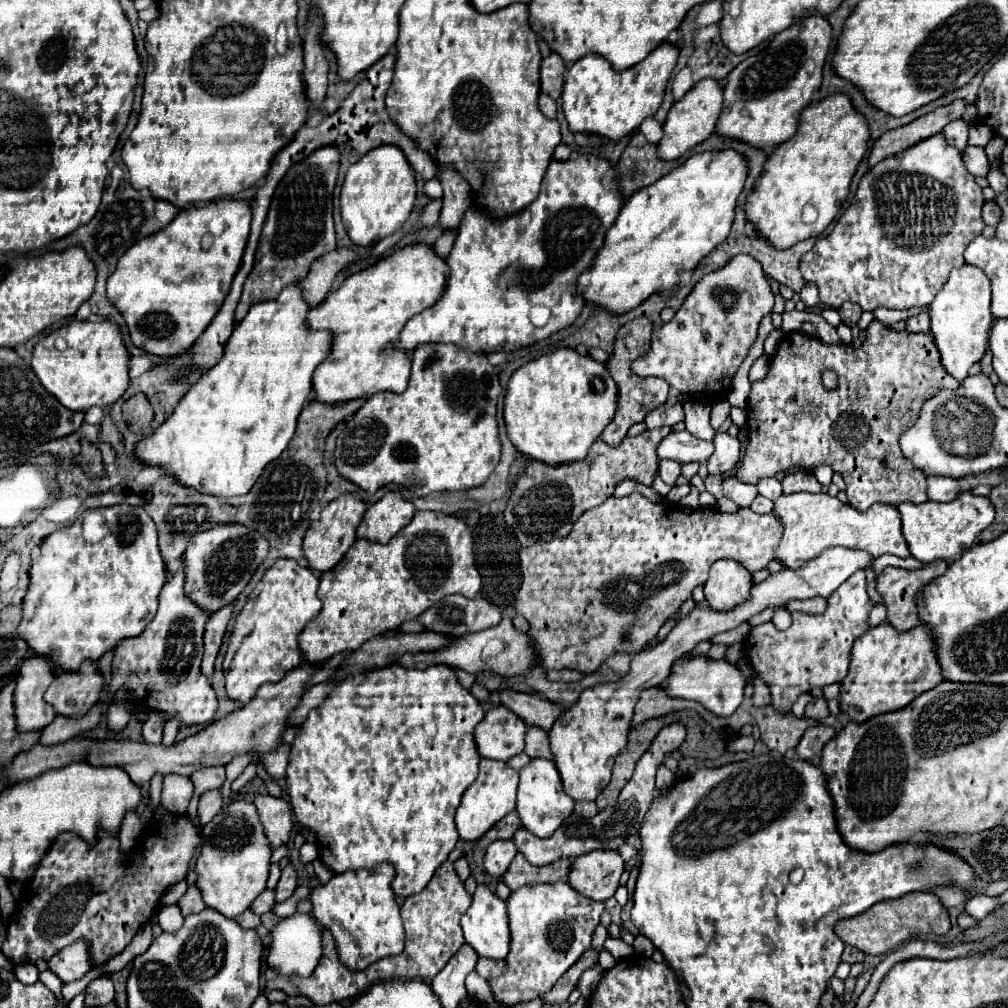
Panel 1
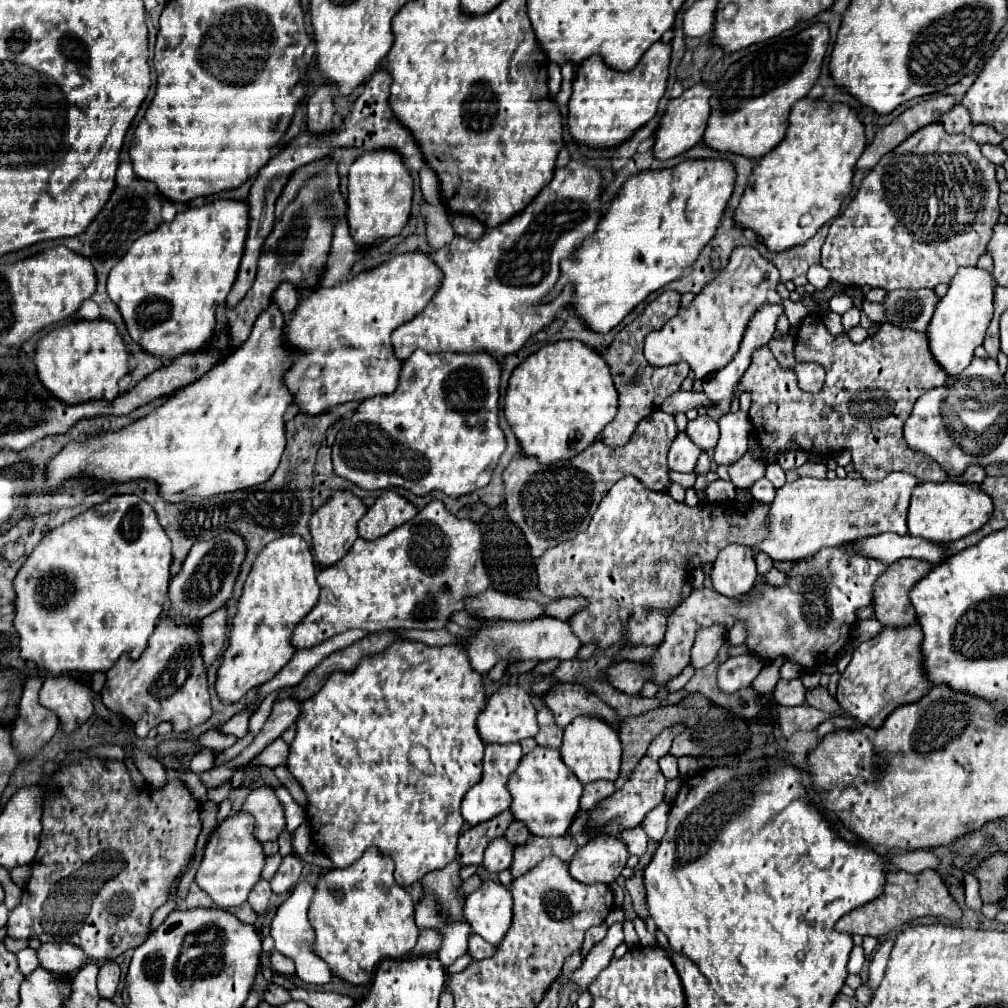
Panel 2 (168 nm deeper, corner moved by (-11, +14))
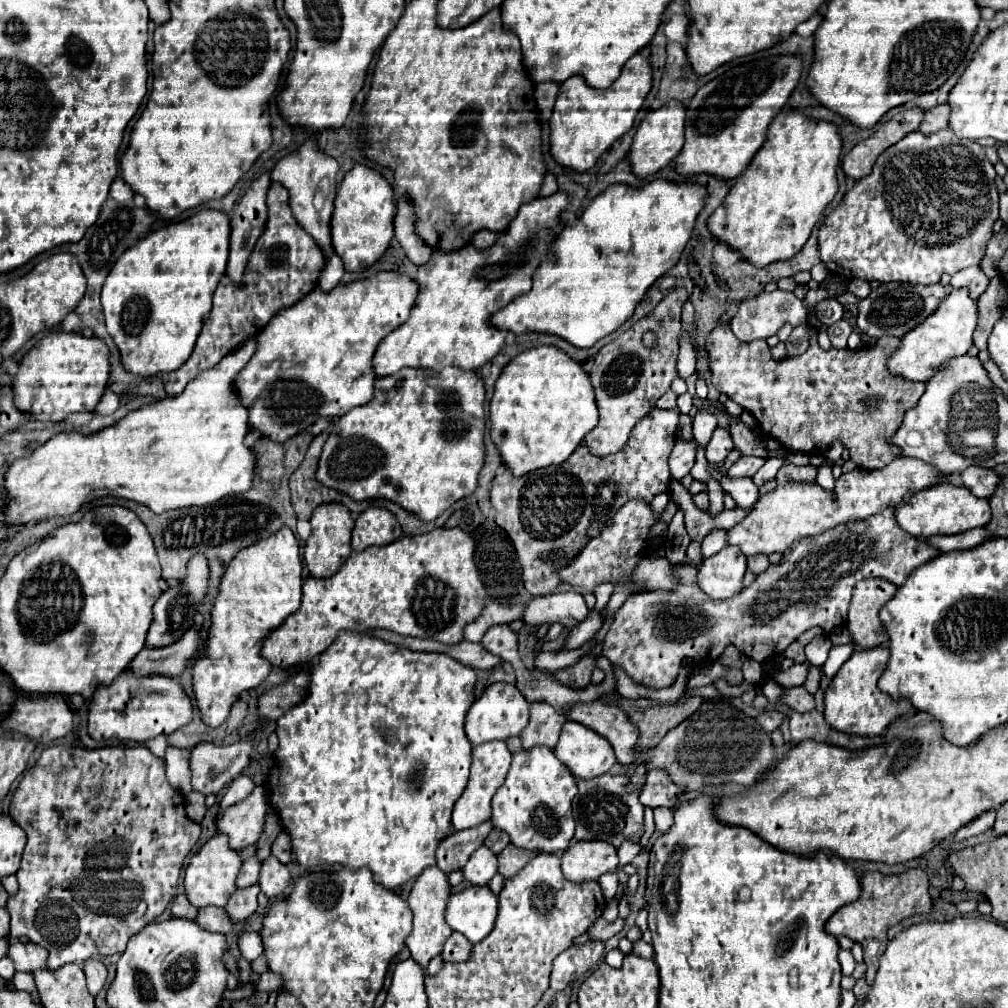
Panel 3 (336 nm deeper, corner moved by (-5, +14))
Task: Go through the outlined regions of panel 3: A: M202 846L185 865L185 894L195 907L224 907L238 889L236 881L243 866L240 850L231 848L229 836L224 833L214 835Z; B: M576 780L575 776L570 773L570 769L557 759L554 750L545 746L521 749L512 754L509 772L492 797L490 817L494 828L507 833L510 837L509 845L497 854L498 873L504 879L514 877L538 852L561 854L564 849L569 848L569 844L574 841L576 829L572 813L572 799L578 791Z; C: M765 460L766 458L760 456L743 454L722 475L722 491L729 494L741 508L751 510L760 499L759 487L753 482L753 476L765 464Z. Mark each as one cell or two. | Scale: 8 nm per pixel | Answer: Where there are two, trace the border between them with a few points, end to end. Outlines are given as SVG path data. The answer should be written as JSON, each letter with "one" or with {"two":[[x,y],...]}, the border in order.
{"A":"one","B":{"two":[[510,842],[520,848],[536,852]]},"C":{"two":[[724,475],[730,477],[748,476],[752,478]]}}

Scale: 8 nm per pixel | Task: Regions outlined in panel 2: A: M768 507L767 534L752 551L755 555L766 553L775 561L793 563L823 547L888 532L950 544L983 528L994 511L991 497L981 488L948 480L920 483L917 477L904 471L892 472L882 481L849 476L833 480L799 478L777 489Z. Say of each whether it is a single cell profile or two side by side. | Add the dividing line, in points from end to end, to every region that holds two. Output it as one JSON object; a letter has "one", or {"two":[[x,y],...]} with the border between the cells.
{"A":{"two":[[920,483],[912,489],[909,499],[906,515],[908,533]]}}

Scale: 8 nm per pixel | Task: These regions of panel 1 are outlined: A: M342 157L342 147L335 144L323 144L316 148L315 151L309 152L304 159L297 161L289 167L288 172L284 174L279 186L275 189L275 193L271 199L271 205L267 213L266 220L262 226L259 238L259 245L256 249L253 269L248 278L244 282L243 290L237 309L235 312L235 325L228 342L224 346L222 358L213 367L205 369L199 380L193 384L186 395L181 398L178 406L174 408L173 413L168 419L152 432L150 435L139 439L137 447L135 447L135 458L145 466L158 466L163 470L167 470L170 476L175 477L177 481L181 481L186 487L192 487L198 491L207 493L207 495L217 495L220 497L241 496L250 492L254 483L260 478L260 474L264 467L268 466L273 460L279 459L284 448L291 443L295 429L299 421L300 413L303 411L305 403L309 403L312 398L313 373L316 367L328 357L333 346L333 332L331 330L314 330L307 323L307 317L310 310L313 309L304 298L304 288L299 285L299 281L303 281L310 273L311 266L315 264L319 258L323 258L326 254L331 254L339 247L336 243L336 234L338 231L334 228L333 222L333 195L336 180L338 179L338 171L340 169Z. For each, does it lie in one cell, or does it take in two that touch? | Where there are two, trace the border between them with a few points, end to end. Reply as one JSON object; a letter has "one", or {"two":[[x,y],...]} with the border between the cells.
{"A":{"two":[[298,282],[289,283],[273,298],[256,302],[235,322]]}}

